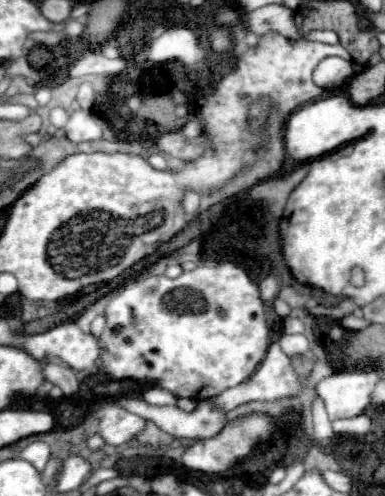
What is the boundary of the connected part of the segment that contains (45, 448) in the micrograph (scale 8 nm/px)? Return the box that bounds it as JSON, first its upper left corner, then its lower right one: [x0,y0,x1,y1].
[19,442,51,470]

